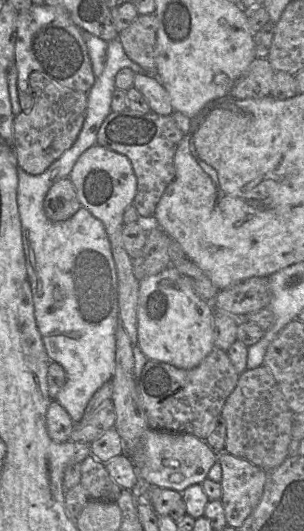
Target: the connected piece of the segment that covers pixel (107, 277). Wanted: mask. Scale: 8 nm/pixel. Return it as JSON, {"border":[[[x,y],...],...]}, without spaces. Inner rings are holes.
{"border":[[[84,32],[84,38],[96,79],[87,94],[87,108],[83,126],[74,144],[42,174],[31,175],[19,167],[17,189],[22,242],[28,281],[31,286],[36,325],[49,359],[59,363],[66,372],[67,381],[57,394],[55,401],[68,412],[74,423],[79,422],[83,418],[85,409],[94,393],[104,383],[112,380],[115,375],[116,330],[120,321],[117,269],[109,238],[103,223],[99,219],[81,206],[70,219],[53,222],[45,215],[43,202],[50,187],[61,179],[69,178],[80,155],[91,146],[97,144],[98,131],[104,119],[112,111],[111,100],[116,88],[116,74],[121,69],[127,67],[133,70],[134,73],[154,75],[133,62],[126,55],[119,38],[106,42],[89,32]]]}

